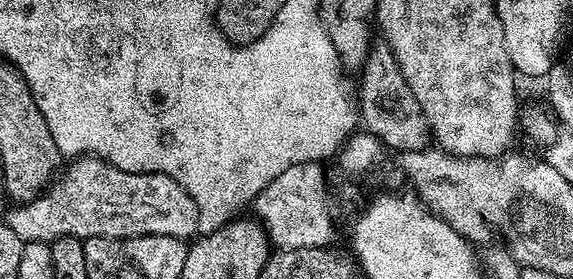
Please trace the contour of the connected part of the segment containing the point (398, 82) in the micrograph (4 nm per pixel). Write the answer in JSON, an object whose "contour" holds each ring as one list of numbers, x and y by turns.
{"contour":[[386,42,372,43,361,69,362,76,359,92,357,88,357,116,365,131,376,136,384,149,391,151,392,148,395,154,428,147,433,140,431,127,427,125,421,102,413,98,413,90,409,90,409,82,405,82,405,74,401,74,401,66,397,66,397,58,393,58]]}

